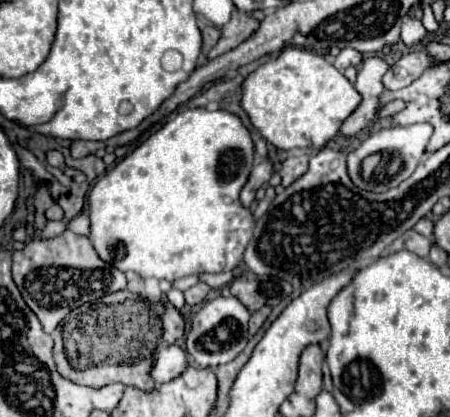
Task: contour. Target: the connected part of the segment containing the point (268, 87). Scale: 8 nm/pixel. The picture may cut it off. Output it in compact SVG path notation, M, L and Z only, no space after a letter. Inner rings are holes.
M285 48L275 60L259 66L243 82L241 94L241 106L253 126L279 150L321 150L359 104L355 86L322 54L303 48Z

